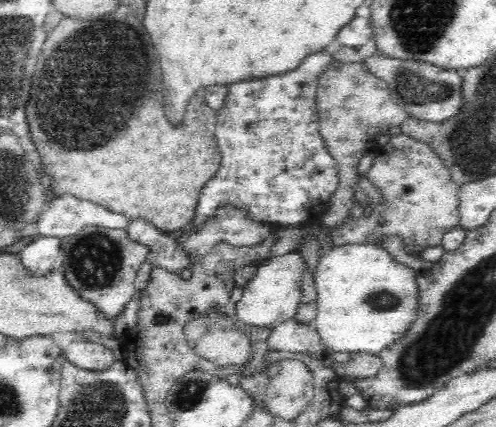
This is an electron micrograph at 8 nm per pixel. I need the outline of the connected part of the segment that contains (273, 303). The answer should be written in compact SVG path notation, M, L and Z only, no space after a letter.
M293 251L276 259L266 258L259 262L248 283L244 284L243 296L236 304L237 318L248 327L261 328L276 327L287 319L294 318L301 298L303 263L302 256Z

